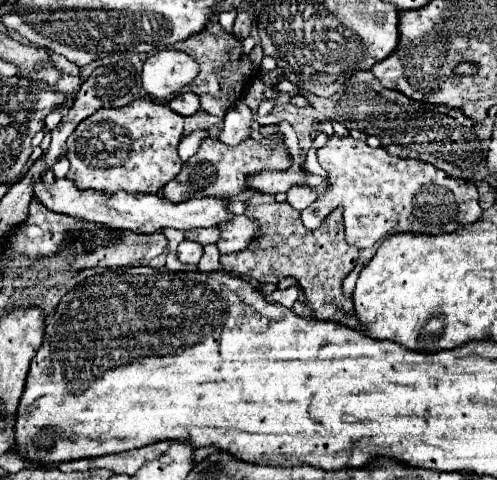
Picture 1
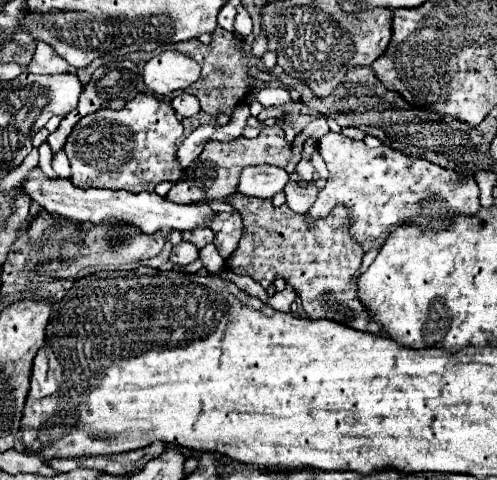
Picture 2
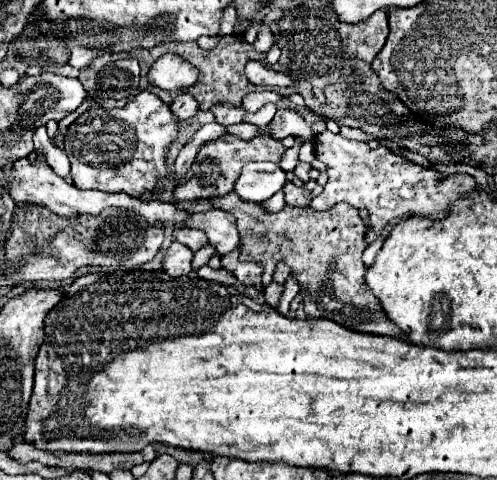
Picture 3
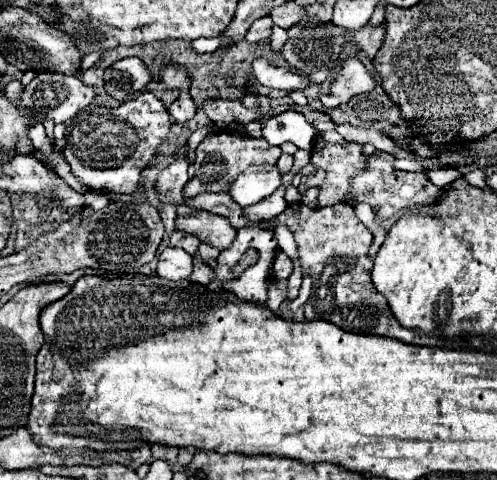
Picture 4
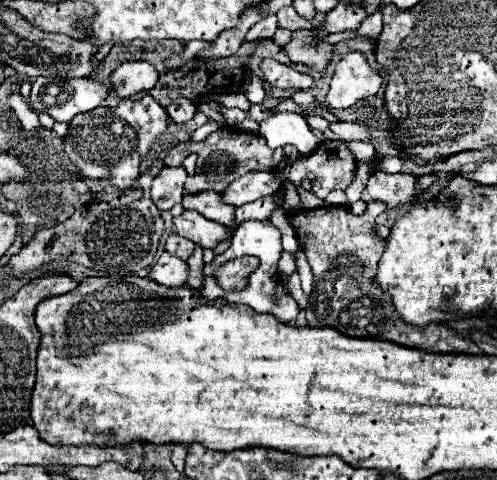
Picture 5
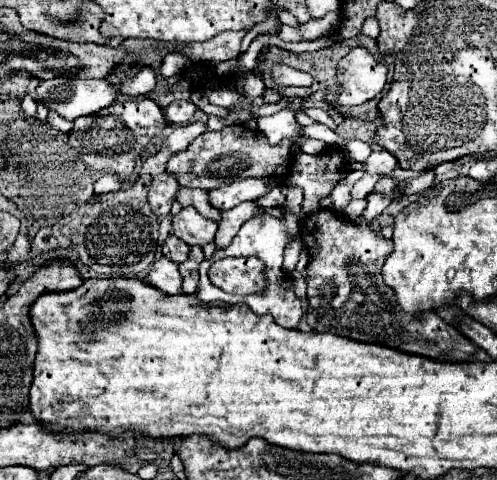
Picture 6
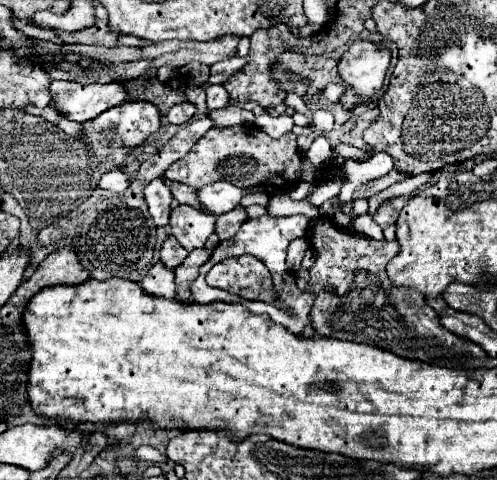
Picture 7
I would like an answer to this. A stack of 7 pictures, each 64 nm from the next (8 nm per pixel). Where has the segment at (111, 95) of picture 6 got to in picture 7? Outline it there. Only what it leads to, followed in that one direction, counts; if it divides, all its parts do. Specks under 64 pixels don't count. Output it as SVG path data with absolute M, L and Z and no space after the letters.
M52 80L48 90L52 92L52 108L74 122L96 118L100 112L126 100L124 88L118 82L82 86L78 82Z

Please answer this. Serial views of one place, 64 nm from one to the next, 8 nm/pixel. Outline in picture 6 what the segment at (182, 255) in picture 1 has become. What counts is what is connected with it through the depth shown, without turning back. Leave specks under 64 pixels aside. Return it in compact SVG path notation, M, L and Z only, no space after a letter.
M160 256L154 262L152 270L146 276L146 282L168 294L178 294L182 290L182 274L178 270L178 264L166 256Z

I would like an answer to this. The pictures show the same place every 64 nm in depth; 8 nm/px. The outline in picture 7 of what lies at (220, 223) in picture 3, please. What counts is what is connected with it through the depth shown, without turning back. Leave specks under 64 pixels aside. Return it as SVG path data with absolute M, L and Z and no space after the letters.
M178 206L170 214L172 234L188 252L204 246L204 242L214 234L214 224L216 216L210 212L200 212L192 206Z

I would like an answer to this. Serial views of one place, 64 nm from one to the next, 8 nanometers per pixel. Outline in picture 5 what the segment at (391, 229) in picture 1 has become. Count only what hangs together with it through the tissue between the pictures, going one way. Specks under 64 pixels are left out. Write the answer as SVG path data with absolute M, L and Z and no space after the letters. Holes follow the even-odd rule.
M324 140L306 160L294 160L288 180L304 180L306 174L312 174L314 194L318 198L326 198L334 190L346 190L354 182L356 170L358 170L358 162L354 154L348 150L346 142L334 142L334 148L332 148L332 140ZM376 170L370 174L368 184L362 190L362 200L372 202L380 200L386 204L386 210L400 208L404 204L410 204L414 196L418 196L422 190L418 190L418 178L412 174L388 174L382 170Z

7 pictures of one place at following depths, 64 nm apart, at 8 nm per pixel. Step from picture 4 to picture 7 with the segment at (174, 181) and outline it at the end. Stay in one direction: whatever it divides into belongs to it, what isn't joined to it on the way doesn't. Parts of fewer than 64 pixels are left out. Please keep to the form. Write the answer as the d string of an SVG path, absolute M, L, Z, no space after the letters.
M164 178L152 180L144 190L144 198L146 198L150 216L154 218L156 226L166 226L168 218L170 218L172 192L170 192L170 186L164 182Z

